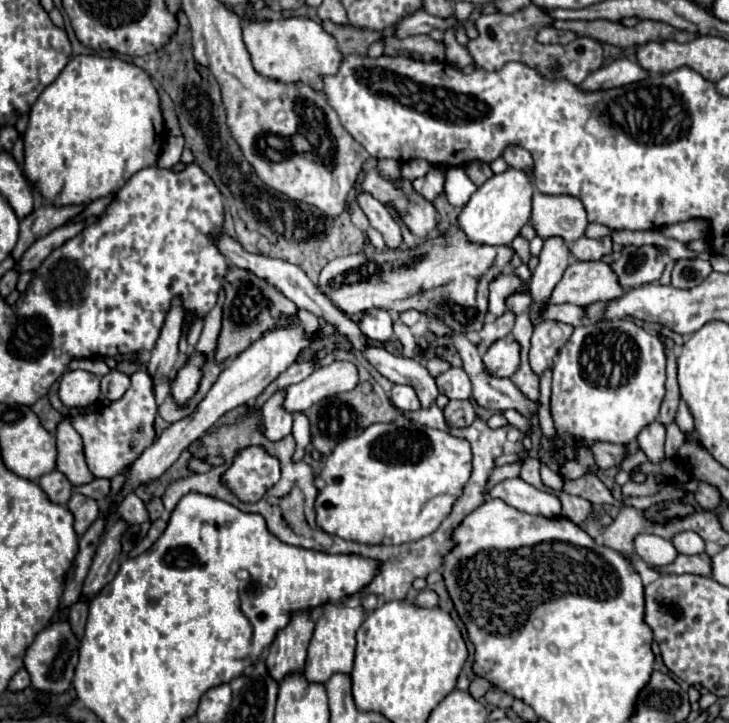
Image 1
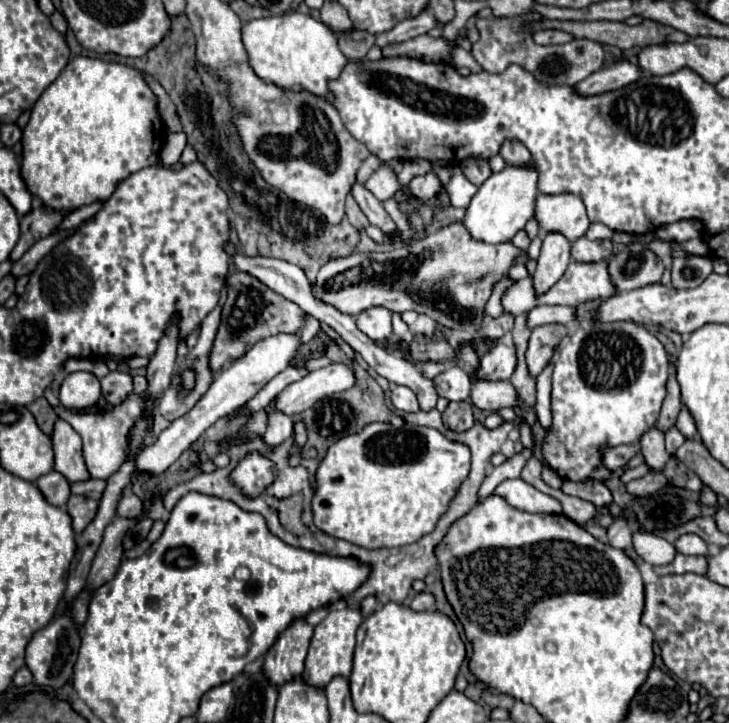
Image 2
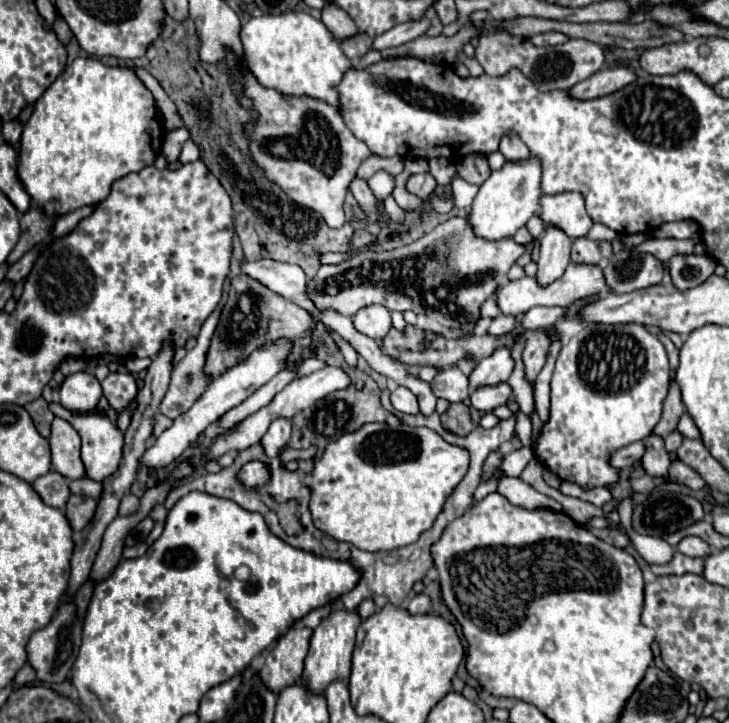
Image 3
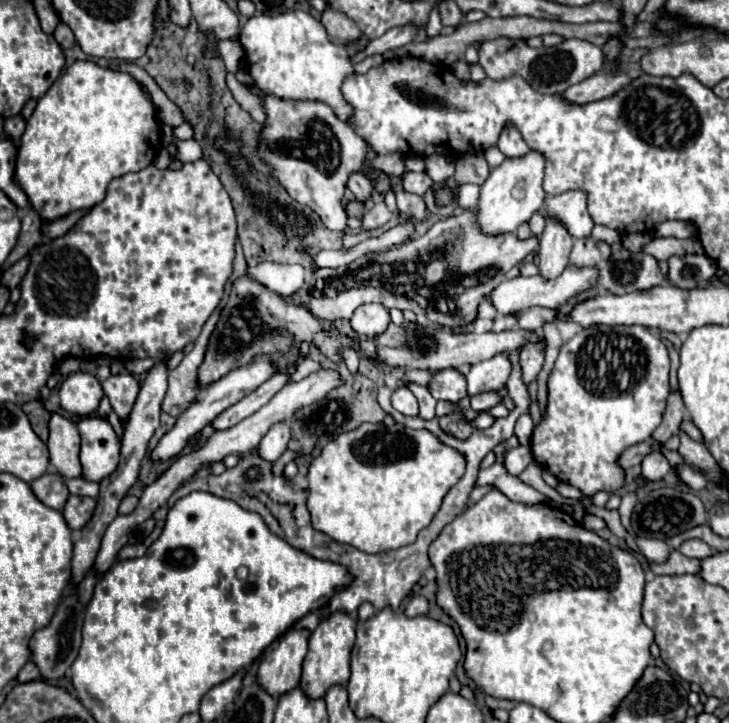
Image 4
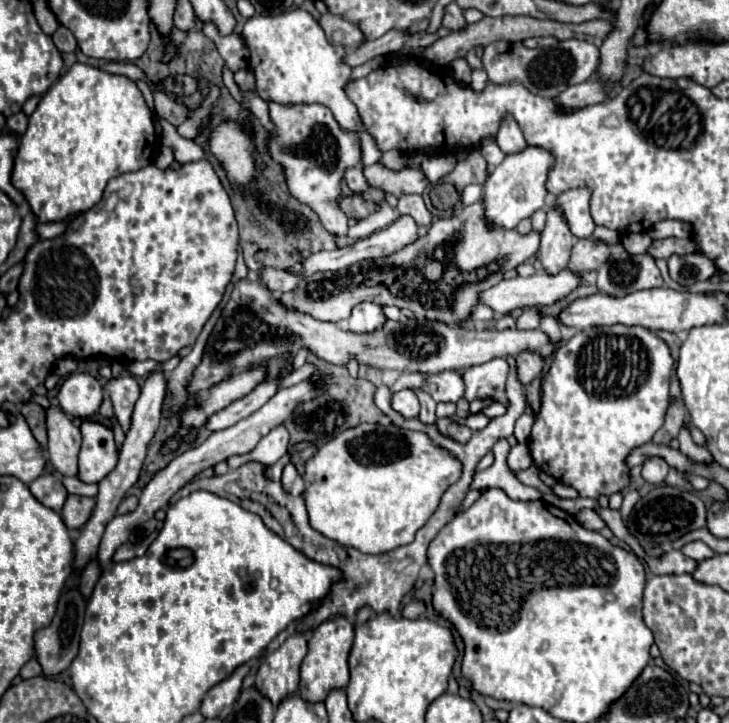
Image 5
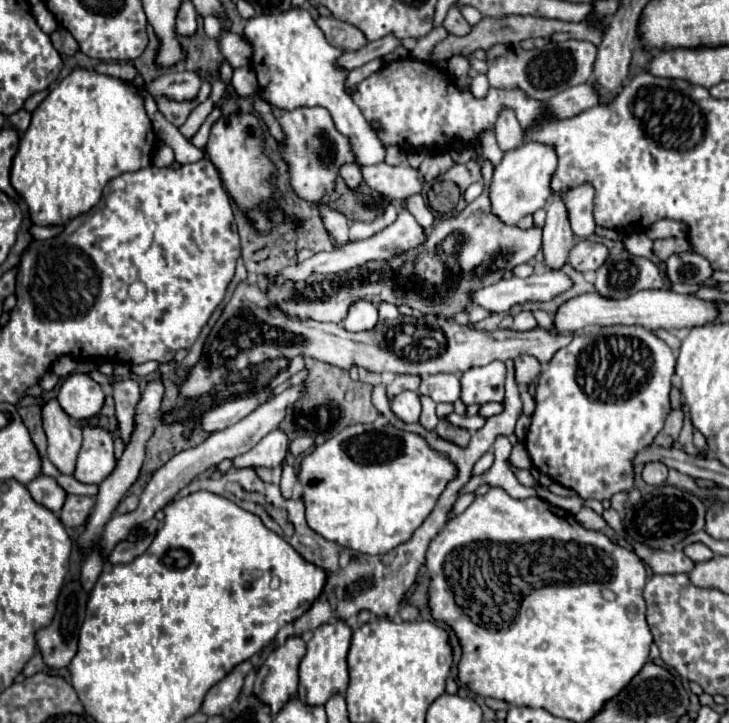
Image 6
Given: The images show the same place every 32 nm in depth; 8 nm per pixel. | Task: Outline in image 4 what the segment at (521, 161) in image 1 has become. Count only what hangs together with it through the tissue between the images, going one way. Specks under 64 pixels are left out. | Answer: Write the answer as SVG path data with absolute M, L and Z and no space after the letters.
M512 126L512 128L506 128L506 130L502 132L502 136L500 136L500 140L498 140L498 148L502 150L502 154L504 154L506 158L520 158L520 156L528 154L528 150L530 150L530 148L524 144L522 136L516 132L514 126Z

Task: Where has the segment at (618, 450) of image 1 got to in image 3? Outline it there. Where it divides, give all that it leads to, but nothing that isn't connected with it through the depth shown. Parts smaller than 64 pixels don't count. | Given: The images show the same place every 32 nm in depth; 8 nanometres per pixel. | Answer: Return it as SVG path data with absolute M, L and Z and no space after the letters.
M634 442L634 444L628 444L628 446L624 446L624 448L618 448L618 450L610 456L608 464L610 464L612 468L620 470L624 476L628 476L628 474L632 472L632 464L634 464L636 460L640 460L642 456L644 456L644 444L642 444L642 442Z

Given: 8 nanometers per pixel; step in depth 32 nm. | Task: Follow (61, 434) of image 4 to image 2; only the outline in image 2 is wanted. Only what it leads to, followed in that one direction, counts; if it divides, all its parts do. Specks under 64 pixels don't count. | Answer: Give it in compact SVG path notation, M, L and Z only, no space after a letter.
M58 420L52 440L54 440L54 452L56 452L54 468L60 474L64 474L70 482L90 480L90 472L82 458L80 434L66 420Z

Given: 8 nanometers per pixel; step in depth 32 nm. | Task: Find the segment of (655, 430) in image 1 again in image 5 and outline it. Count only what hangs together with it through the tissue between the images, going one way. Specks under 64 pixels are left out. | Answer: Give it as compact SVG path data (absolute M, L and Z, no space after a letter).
M654 456L654 458L648 458L642 466L642 478L646 482L652 482L652 484L660 484L664 482L666 474L668 474L670 466L664 462L664 458L660 456Z

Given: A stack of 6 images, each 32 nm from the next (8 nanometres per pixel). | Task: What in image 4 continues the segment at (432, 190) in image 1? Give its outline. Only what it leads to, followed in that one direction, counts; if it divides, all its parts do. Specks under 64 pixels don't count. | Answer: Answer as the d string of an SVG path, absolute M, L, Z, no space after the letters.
M408 172L408 174L404 176L402 184L404 184L404 190L406 190L406 192L418 194L418 196L424 196L424 194L434 186L432 178L430 178L426 172L422 172L422 174L418 174L418 172Z

